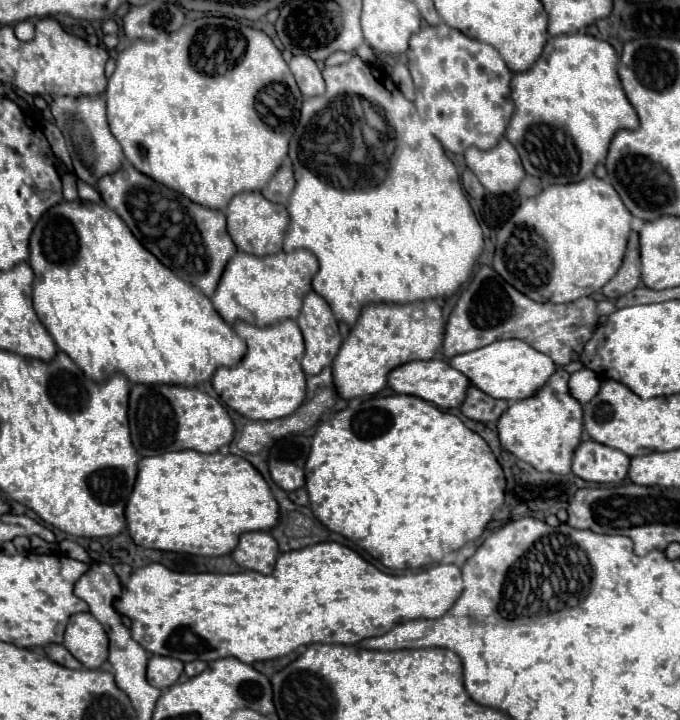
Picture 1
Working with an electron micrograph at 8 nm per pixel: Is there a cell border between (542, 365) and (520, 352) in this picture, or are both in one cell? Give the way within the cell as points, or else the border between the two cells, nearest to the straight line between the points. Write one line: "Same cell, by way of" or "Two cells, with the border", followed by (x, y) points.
Same cell, by way of (519, 360), (515, 354)

